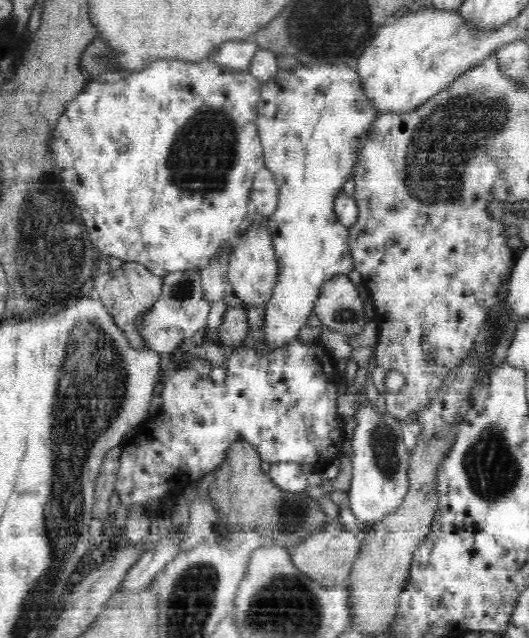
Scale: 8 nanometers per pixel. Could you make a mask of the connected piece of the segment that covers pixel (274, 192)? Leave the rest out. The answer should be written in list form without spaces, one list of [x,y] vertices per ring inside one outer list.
[[[265,168],[255,174],[250,194],[250,202],[254,213],[268,218],[276,210],[279,192],[274,183],[272,173]]]

